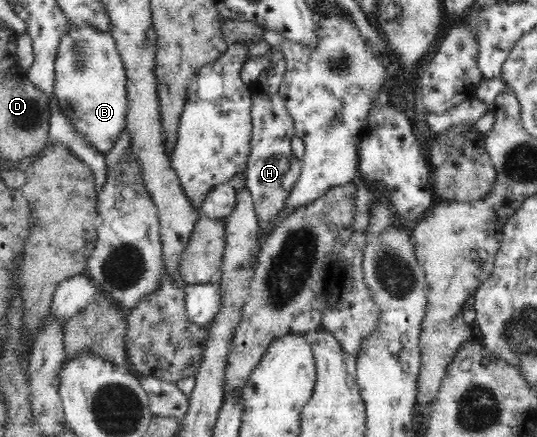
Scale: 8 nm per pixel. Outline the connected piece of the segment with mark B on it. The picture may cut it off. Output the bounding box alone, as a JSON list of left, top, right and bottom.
[55,27,128,155]

